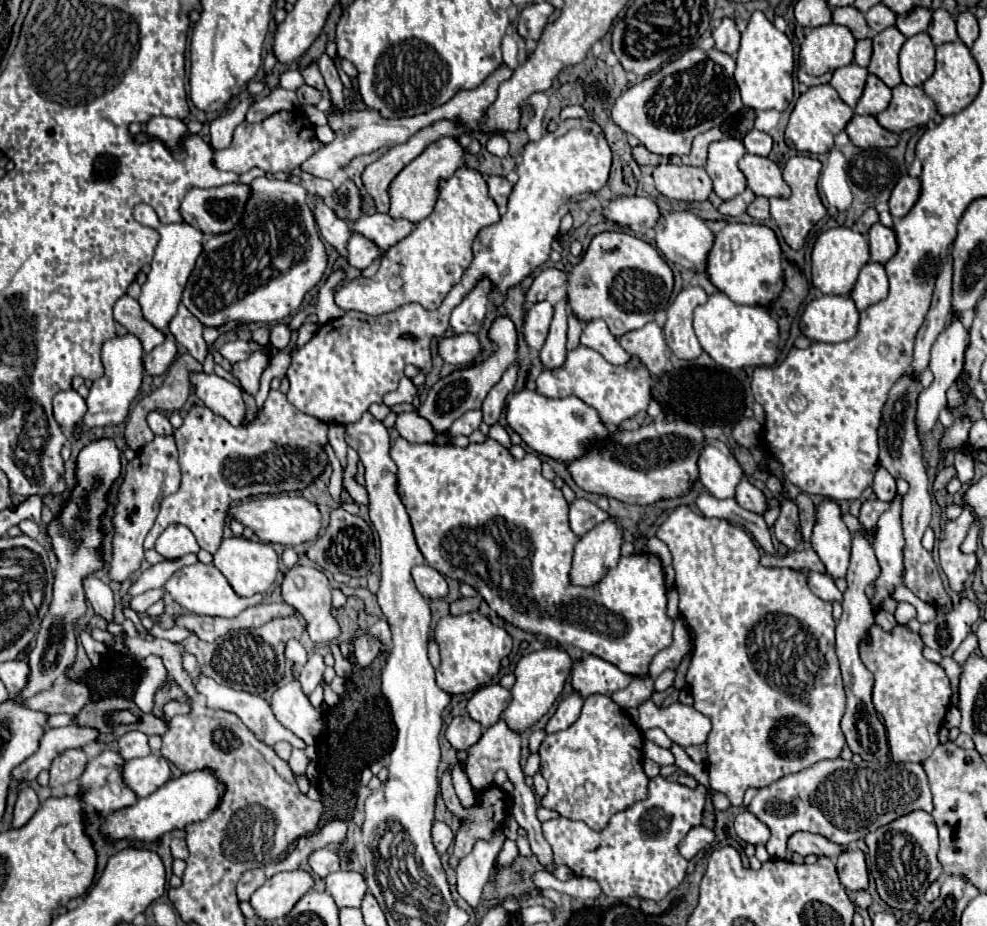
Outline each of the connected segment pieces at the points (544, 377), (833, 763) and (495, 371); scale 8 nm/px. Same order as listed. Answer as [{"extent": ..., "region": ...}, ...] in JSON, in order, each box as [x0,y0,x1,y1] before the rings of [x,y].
[{"extent":[538,346,650,426],"region":[[[578,346],[568,352],[566,364],[556,370],[544,370],[538,380],[538,392],[550,398],[564,398],[564,396],[576,396],[588,406],[592,406],[600,420],[608,426],[620,426],[624,420],[636,416],[638,412],[646,410],[650,404],[650,384],[648,384],[648,372],[644,372],[644,366],[632,358],[632,364],[626,366],[612,366],[604,360],[602,354],[598,354],[592,348]]]},{"extent":[742,758,932,860],"region":[[[836,758],[822,760],[804,772],[784,776],[768,788],[748,788],[742,806],[770,828],[772,836],[766,850],[772,858],[782,860],[786,854],[786,842],[794,832],[814,832],[840,846],[850,846],[868,832],[900,818],[904,812],[912,812],[916,808],[932,812],[932,794],[922,764],[900,762],[880,766],[878,762],[854,764],[852,760]]]},{"extent":[418,316,518,434],"region":[[[506,316],[496,318],[490,332],[488,332],[488,336],[498,346],[496,352],[488,360],[484,360],[482,364],[474,364],[474,366],[468,366],[464,370],[456,370],[450,376],[438,380],[430,388],[426,400],[420,404],[418,414],[432,424],[434,432],[438,432],[438,434],[446,432],[452,426],[452,422],[456,418],[460,418],[464,412],[480,408],[480,404],[484,402],[488,390],[502,378],[502,374],[508,370],[508,366],[512,366],[516,362],[516,340],[518,340],[518,336],[516,336],[516,328],[514,328],[510,318],[506,318]]]}]

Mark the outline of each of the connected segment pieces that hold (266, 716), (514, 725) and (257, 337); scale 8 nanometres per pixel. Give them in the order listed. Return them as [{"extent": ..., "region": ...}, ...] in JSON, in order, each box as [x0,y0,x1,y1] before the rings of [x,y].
[{"extent":[182,652,306,748],"region":[[[184,652],[184,654],[182,654],[182,666],[184,666],[184,670],[190,674],[190,678],[192,678],[194,686],[196,686],[196,692],[206,698],[206,706],[208,706],[208,708],[220,708],[220,710],[228,710],[228,712],[238,714],[240,720],[242,720],[252,732],[256,732],[256,736],[258,736],[260,740],[264,740],[264,742],[270,744],[270,746],[276,744],[276,742],[280,742],[280,740],[286,740],[286,742],[290,742],[294,748],[306,748],[306,744],[304,744],[298,736],[294,736],[288,728],[284,728],[284,726],[276,720],[276,716],[274,716],[270,704],[268,704],[264,698],[260,698],[260,696],[256,696],[256,694],[250,694],[250,692],[234,690],[234,688],[230,688],[230,686],[218,684],[216,680],[204,676],[204,674],[200,672],[200,668],[198,668],[196,656],[190,654],[190,652]]]},{"extent":[500,648,572,732],"region":[[[544,648],[538,652],[532,652],[528,656],[522,656],[514,668],[514,676],[516,682],[510,690],[512,694],[512,702],[510,706],[502,712],[500,720],[504,720],[508,724],[510,730],[514,732],[524,732],[528,728],[532,728],[548,710],[550,706],[556,702],[556,698],[560,696],[564,682],[568,678],[568,668],[572,668],[572,658],[568,652],[564,650],[556,650],[556,648]]]},{"extent":[252,326,270,346],"region":[[[260,326],[252,332],[252,342],[258,346],[268,346],[270,344],[270,326]]]}]

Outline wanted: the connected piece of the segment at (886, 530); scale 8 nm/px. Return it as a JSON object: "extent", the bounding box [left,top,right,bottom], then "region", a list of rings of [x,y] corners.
{"extent":[870,494,904,614],"region":[[[896,494],[890,502],[890,508],[878,518],[876,532],[872,538],[872,546],[876,550],[880,574],[874,580],[874,596],[870,598],[872,612],[878,614],[882,602],[892,596],[896,586],[904,580],[904,564],[902,564],[902,548],[904,548],[904,532],[902,532],[902,496]]]}

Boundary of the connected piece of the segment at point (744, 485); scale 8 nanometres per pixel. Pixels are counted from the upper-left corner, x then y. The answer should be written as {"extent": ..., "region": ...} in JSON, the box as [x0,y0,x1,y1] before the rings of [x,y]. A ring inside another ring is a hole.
{"extent":[734,478,766,514],"region":[[[746,478],[740,480],[740,484],[736,486],[736,494],[734,494],[734,500],[750,510],[750,512],[756,512],[756,514],[764,514],[766,512],[766,498],[762,494],[762,490],[758,490],[756,486],[752,486]]]}

